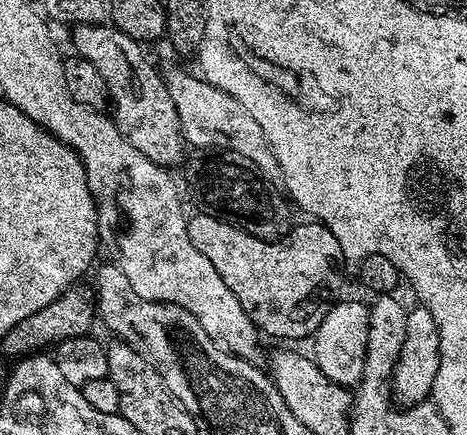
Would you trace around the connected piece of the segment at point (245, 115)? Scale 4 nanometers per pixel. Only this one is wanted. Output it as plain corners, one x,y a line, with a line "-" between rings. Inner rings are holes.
171,69
164,74
169,95
177,109
184,142
197,151
233,152
257,165
267,181
282,186
283,174
270,139
265,137
256,117
249,114
246,104
233,99
200,76
193,76
181,69

